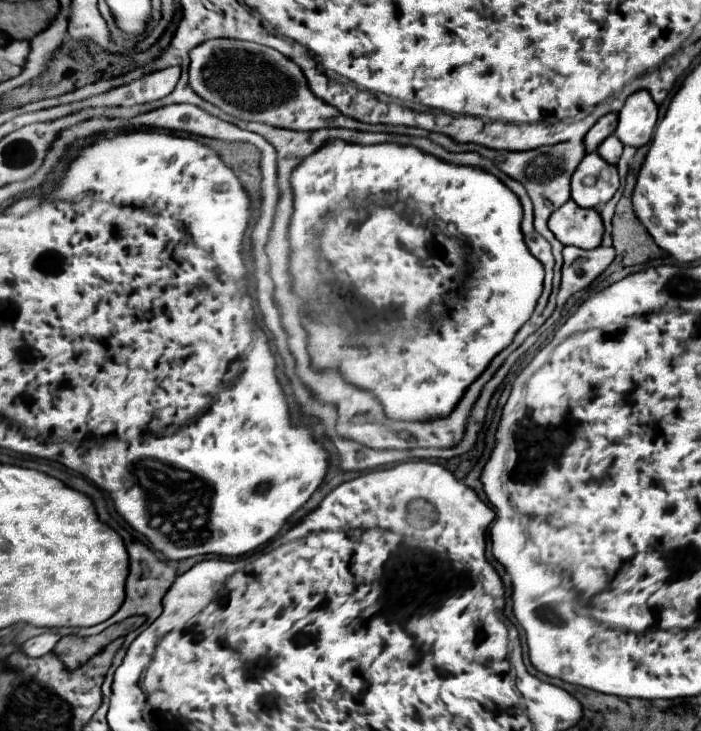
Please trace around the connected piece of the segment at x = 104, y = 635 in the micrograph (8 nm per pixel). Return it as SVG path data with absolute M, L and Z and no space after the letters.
M131 616L119 624L109 626L97 636L91 638L77 638L77 636L65 636L55 644L53 654L65 664L67 670L77 670L81 664L85 664L89 658L93 658L97 652L101 652L109 642L113 642L119 636L125 636L129 628L139 628L145 622L143 616Z

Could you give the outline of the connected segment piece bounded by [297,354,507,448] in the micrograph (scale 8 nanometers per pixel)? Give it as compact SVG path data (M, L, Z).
M497 354L491 364L487 366L487 370L483 370L483 374L465 390L463 398L459 400L459 404L455 406L455 410L439 420L427 420L427 422L395 422L389 420L383 412L383 406L379 404L379 400L373 396L373 392L367 390L359 390L351 384L347 384L341 376L341 372L337 368L329 368L329 370L315 370L311 366L311 362L307 364L307 360L299 360L297 364L297 372L301 376L301 380L311 388L311 392L321 400L321 402L331 402L339 408L339 420L337 420L337 430L343 438L351 438L361 442L363 446L371 446L371 448L415 448L415 446L423 446L423 448L451 448L455 444L459 444L459 440L465 434L465 424L471 412L471 406L475 404L475 400L479 398L479 392L483 388L483 384L495 374L495 370L503 364L507 356Z

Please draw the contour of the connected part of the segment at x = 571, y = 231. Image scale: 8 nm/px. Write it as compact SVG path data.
M569 200L551 214L549 230L563 246L597 248L603 238L603 220L597 210L575 206L575 202Z

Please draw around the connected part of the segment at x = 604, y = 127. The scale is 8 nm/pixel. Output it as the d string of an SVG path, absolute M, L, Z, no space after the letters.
M605 114L603 118L597 120L597 124L585 134L583 144L585 144L585 152L595 152L599 148L599 142L603 142L603 138L611 136L617 128L617 114Z

